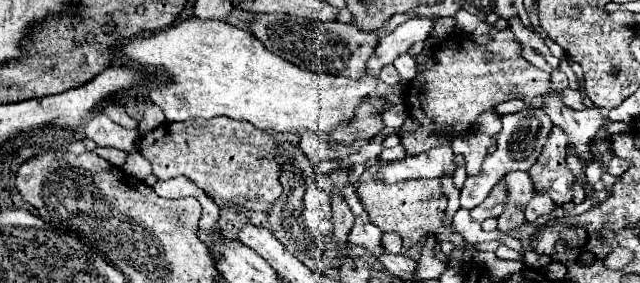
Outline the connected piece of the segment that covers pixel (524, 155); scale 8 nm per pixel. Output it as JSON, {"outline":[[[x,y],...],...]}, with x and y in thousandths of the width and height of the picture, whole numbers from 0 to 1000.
{"outline":[[[819,385],[813,399],[788,406],[784,413],[784,463],[775,484],[778,527],[772,541],[759,548],[750,618],[728,633],[728,654],[725,654],[722,682],[719,682],[722,731],[741,739],[744,724],[750,724],[763,696],[763,682],[769,675],[769,661],[778,640],[784,640],[784,625],[791,611],[797,611],[797,604],[825,604],[838,576],[838,562],[844,555],[844,541],[847,541],[847,527],[853,512],[853,491],[859,477],[863,449],[866,442],[863,442],[859,413],[850,392],[841,392],[841,385]]]}

